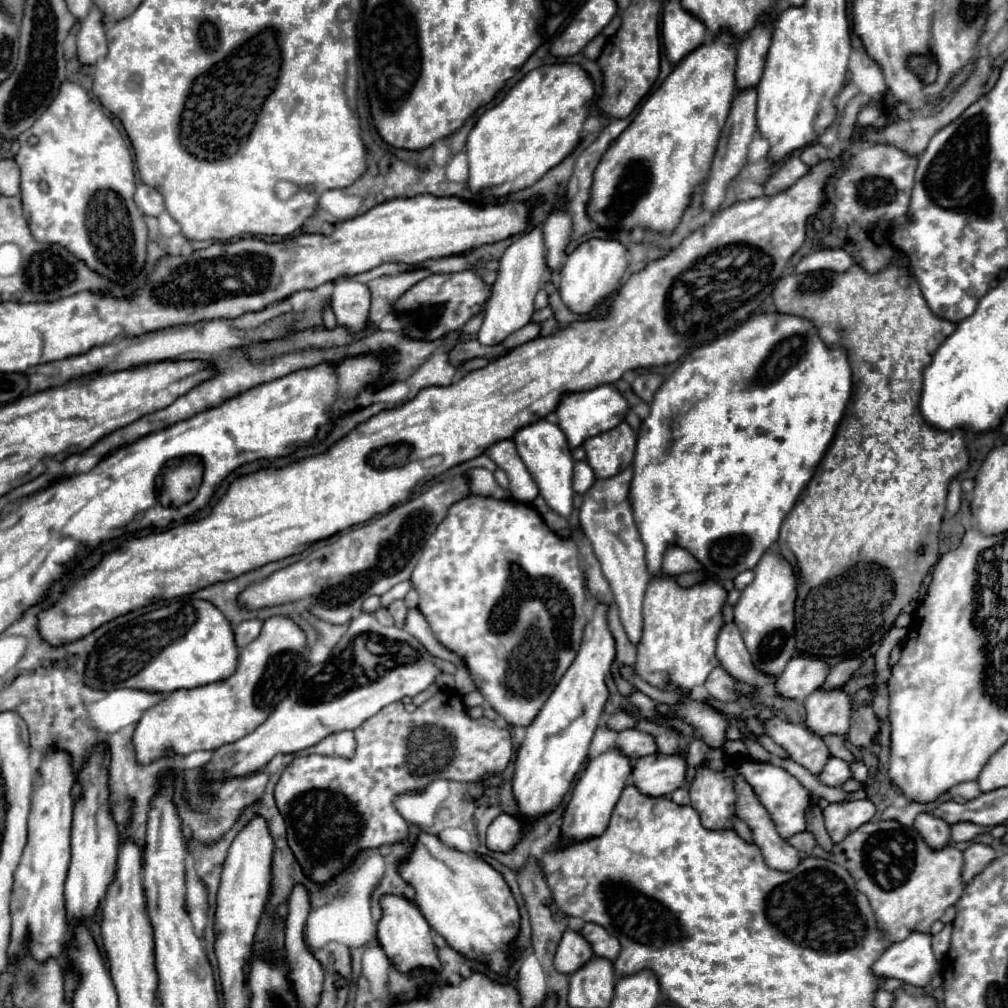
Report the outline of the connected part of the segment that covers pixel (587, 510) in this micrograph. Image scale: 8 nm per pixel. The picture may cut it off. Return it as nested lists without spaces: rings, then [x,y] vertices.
[[[632,467],[614,475],[612,479],[598,479],[588,493],[584,493],[584,503],[580,507],[580,527],[590,539],[596,557],[602,563],[602,573],[610,583],[614,601],[620,609],[620,621],[634,645],[640,641],[642,631],[642,601],[646,587],[650,583],[650,573],[646,569],[644,545],[640,541],[632,507],[628,501],[628,487],[632,481]]]

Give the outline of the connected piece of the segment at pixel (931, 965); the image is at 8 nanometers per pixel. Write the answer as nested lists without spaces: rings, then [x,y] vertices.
[[[912,933],[904,941],[890,945],[872,965],[874,975],[926,987],[940,969],[940,963],[932,953],[930,939],[930,935]]]

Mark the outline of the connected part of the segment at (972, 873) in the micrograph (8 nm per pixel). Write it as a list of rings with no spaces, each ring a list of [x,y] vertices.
[[[974,843],[964,851],[964,869],[962,869],[962,883],[970,883],[984,867],[996,857],[996,851],[988,845]]]

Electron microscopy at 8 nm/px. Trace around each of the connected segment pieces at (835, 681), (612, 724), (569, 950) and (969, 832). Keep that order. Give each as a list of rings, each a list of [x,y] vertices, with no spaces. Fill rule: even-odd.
[[[846,659],[846,661],[840,661],[826,677],[826,681],[820,685],[820,689],[824,691],[834,691],[834,689],[840,689],[844,687],[844,683],[852,677],[852,673],[862,665],[860,659]]]
[[[618,711],[618,713],[608,715],[606,725],[608,725],[610,729],[614,729],[614,731],[624,731],[624,729],[634,727],[634,725],[636,725],[636,719],[630,717],[630,715],[626,715],[626,713],[620,713],[620,711]]]
[[[566,929],[558,945],[558,951],[554,955],[556,971],[564,975],[572,975],[580,967],[584,967],[584,963],[588,963],[590,959],[592,959],[592,949],[588,947],[588,943],[584,943],[584,939],[580,939],[580,933]]]
[[[956,823],[952,825],[952,841],[960,843],[960,841],[972,841],[976,835],[980,835],[984,829],[980,825],[974,823]]]

